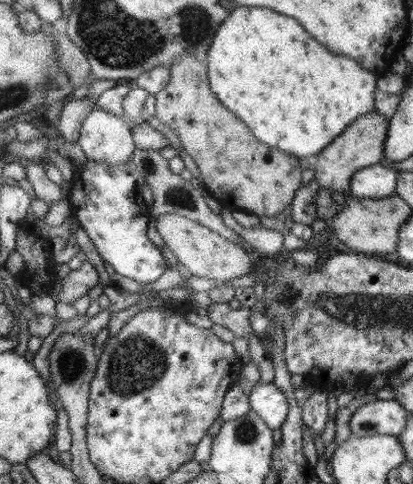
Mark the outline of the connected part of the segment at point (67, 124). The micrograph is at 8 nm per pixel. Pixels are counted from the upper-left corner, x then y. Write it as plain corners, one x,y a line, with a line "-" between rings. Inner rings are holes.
88,95
80,100
69,97
65,101
58,127
63,137
62,141
77,145
81,125
93,107
93,101

